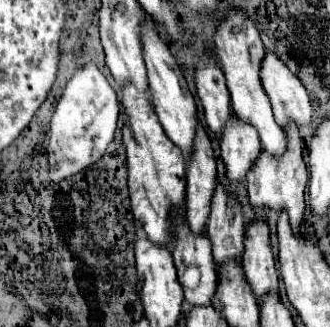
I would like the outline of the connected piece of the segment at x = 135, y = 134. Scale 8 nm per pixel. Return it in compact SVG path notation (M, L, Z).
M123 86L121 104L127 110L127 124L123 128L123 144L127 148L127 166L129 166L129 194L135 222L143 224L151 242L167 246L171 242L171 208L185 202L185 162L179 148L163 134L159 118L151 104L149 92L135 90L135 86Z

